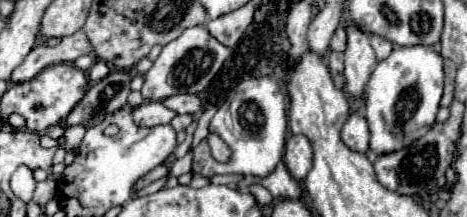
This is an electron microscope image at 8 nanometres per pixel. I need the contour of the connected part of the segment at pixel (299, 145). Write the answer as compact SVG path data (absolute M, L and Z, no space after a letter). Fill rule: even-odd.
M292 135L286 141L286 155L284 163L292 177L304 179L312 167L312 147L304 135Z

